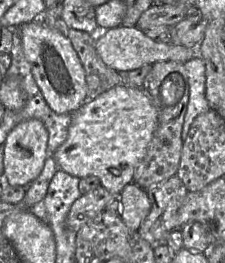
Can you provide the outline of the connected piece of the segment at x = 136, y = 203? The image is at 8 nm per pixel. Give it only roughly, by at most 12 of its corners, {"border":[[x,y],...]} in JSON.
{"border":[[131,182],[118,199],[120,218],[137,231],[151,209],[145,189]]}

